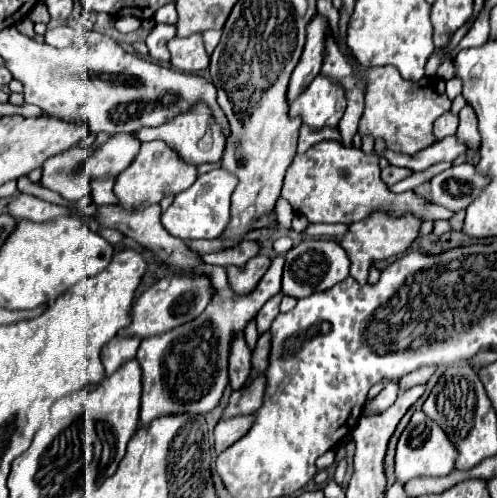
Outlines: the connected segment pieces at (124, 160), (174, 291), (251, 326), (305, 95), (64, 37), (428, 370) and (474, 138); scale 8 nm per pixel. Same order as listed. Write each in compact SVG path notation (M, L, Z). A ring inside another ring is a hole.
M114 134L106 144L96 148L96 152L86 160L84 170L92 180L118 176L130 166L138 150L140 142L134 138L134 134Z
M190 276L160 278L158 282L148 286L138 296L134 310L132 310L132 324L128 328L122 328L118 332L118 336L148 338L148 336L156 336L156 334L164 334L164 332L168 332L168 330L184 324L184 322L194 320L198 314L202 314L202 310L210 302L210 298L212 298L210 280L204 276L198 276L198 278L190 278Z
M255 319L251 320L247 324L247 326L244 330L244 333L245 333L246 343L249 347L250 351L252 352L254 350L256 342L259 338L259 334L258 334L257 328L256 328Z
M318 74L310 86L290 104L290 116L300 116L310 128L338 126L344 116L344 90L332 78Z
M58 26L54 30L48 30L46 32L46 44L54 46L54 48L66 48L68 44L72 44L72 38L74 38L74 30L68 28L68 26Z
M421 366L414 372L405 375L399 381L400 391L403 392L407 387L409 389L415 385L426 383L434 374L436 369L436 366Z
M468 104L460 110L460 126L458 126L456 136L470 150L476 150L480 146L480 132L478 132L478 126L476 126L476 114L474 114L472 106L468 106Z

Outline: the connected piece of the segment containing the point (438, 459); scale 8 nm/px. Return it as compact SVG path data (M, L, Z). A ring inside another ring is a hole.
M418 410L418 412L414 412L410 424L406 426L406 430L402 432L402 436L398 440L396 478L400 482L408 482L418 476L446 476L454 470L456 458L458 458L456 446L452 446L452 442L448 442L448 436L444 434L444 430L436 422L432 422L422 410Z

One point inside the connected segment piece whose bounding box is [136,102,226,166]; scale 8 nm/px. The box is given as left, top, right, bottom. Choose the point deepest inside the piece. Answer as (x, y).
(182, 134)

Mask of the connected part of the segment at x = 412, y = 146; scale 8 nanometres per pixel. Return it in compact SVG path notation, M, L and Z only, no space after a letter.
M394 66L366 68L366 80L368 80L366 100L364 100L366 106L360 118L358 132L362 132L362 136L364 134L382 136L390 150L404 152L410 156L432 146L436 142L436 136L432 132L434 120L450 110L452 100L444 92L436 90L436 84L441 78L429 78L427 84L426 76L423 78L424 84L420 84L423 82L422 79L418 82L406 82L402 80L402 76Z

